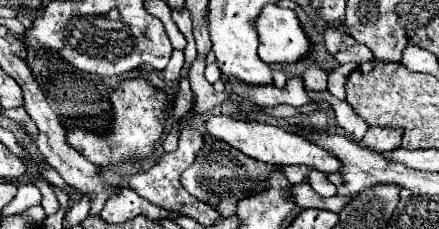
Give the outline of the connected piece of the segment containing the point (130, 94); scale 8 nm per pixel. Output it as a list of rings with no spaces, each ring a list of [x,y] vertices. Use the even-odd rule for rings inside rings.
[[[132,78],[124,80],[118,90],[110,94],[112,106],[114,106],[114,120],[108,134],[90,134],[88,130],[74,128],[68,132],[68,144],[76,148],[80,154],[84,154],[92,164],[96,166],[108,166],[108,164],[120,164],[124,160],[130,160],[134,156],[146,158],[154,152],[154,144],[160,140],[164,130],[164,120],[168,118],[168,96],[148,84],[144,78]]]

